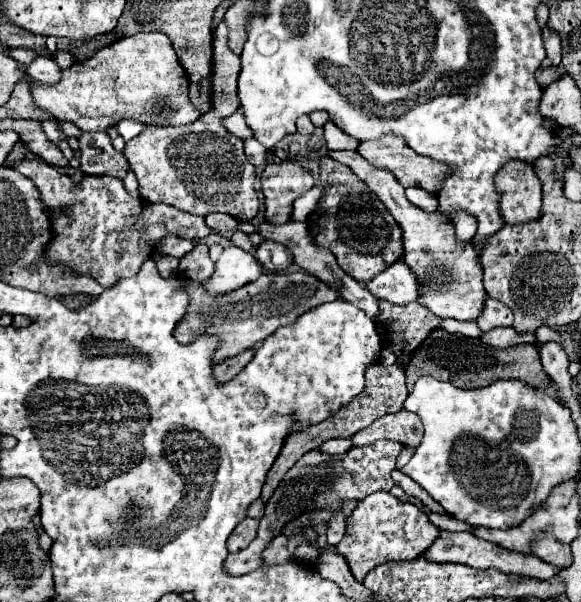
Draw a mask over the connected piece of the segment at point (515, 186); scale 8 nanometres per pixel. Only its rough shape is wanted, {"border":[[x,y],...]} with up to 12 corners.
{"border":[[512,161],[496,175],[504,223],[540,217],[534,169]]}

